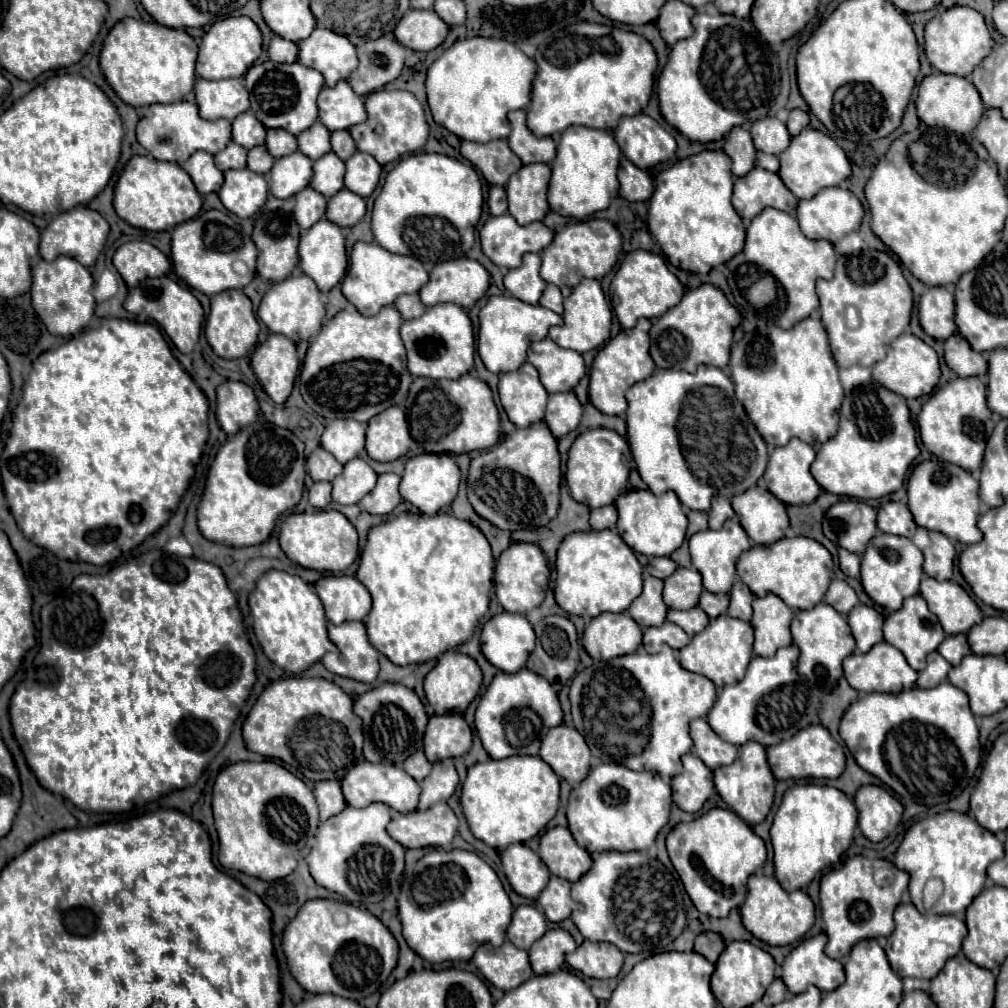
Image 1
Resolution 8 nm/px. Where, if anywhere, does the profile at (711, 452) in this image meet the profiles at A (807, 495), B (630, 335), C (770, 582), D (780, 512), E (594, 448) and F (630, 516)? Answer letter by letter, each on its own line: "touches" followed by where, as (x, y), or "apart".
A: touches (766, 464)
B: touches (631, 386)
C: apart
D: touches (745, 490)
E: touches (630, 449)
F: touches (665, 492)

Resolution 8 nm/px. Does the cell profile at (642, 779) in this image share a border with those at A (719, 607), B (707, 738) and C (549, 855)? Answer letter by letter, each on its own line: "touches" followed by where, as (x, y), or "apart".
A: apart
B: apart
C: touches (577, 842)

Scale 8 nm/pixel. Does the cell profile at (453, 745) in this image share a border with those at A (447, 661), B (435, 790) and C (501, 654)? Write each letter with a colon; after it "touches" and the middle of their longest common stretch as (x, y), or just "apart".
A: touches (448, 712)
B: touches (443, 759)
C: apart

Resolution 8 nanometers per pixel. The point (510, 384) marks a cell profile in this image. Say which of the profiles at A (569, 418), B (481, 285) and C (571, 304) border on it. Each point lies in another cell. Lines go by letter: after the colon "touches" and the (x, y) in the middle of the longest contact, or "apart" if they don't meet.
A: touches (546, 406)
B: apart
C: apart

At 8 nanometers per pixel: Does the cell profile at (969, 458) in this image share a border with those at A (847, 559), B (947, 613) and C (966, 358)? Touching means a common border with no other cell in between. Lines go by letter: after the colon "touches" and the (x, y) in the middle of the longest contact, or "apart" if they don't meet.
A: apart
B: apart
C: touches (970, 376)

